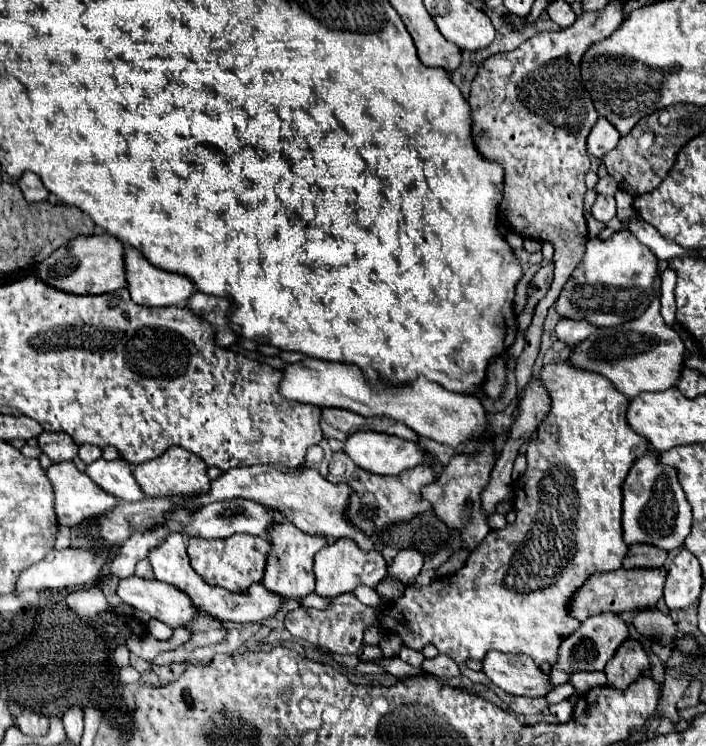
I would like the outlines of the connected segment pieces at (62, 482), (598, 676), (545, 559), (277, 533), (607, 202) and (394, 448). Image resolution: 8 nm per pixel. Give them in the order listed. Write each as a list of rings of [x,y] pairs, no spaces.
[[[71,461],[53,463],[47,469],[47,479],[51,481],[53,491],[55,491],[55,515],[57,515],[57,521],[61,525],[67,525],[67,527],[75,527],[75,525],[83,523],[83,519],[91,519],[95,515],[103,515],[103,511],[109,511],[119,501],[119,499],[107,495],[85,473],[81,473]]]
[[[595,671],[595,673],[575,673],[571,677],[571,683],[575,685],[577,693],[587,693],[593,687],[603,687],[605,685],[605,673],[603,671]]]
[[[555,359],[553,363],[545,365],[541,369],[541,379],[553,399],[551,403],[551,413],[547,415],[547,419],[539,425],[539,431],[537,431],[537,439],[529,441],[529,447],[527,447],[527,471],[525,475],[513,483],[513,503],[515,503],[515,511],[517,511],[517,521],[507,525],[505,529],[501,531],[491,531],[481,543],[479,547],[471,553],[471,557],[463,563],[463,567],[453,573],[453,575],[447,575],[447,577],[437,577],[433,583],[425,585],[425,587],[413,587],[413,585],[407,585],[405,587],[405,593],[401,597],[395,599],[395,605],[393,603],[381,603],[379,607],[369,607],[369,605],[363,605],[353,593],[345,593],[345,595],[339,595],[335,599],[331,599],[329,607],[327,609],[307,609],[307,607],[297,607],[293,611],[289,611],[285,615],[284,625],[287,627],[287,631],[297,637],[297,639],[305,639],[309,643],[313,643],[315,647],[325,647],[329,649],[331,653],[339,653],[339,655],[357,655],[359,653],[359,647],[361,647],[361,639],[363,639],[363,631],[367,627],[379,627],[383,631],[389,631],[389,633],[397,633],[403,643],[415,651],[423,651],[425,645],[433,643],[441,653],[449,655],[457,665],[463,665],[467,659],[475,659],[475,661],[481,661],[487,651],[503,651],[503,653],[525,653],[525,655],[531,655],[535,659],[535,663],[555,663],[555,655],[557,655],[557,649],[559,649],[559,643],[571,635],[571,631],[575,631],[579,627],[579,621],[573,619],[567,611],[567,603],[571,601],[571,595],[581,587],[581,583],[585,583],[585,579],[595,573],[595,571],[615,571],[615,569],[621,569],[621,561],[623,557],[627,555],[627,545],[623,543],[623,531],[621,531],[621,485],[623,485],[623,479],[627,477],[627,471],[631,469],[631,463],[635,459],[639,459],[639,455],[643,455],[643,451],[647,451],[649,447],[649,441],[635,433],[631,429],[631,425],[627,423],[627,407],[629,407],[629,399],[621,393],[621,391],[615,391],[615,387],[611,387],[611,383],[607,383],[607,377],[603,375],[595,375],[593,371],[583,371],[583,369],[577,369],[575,365],[567,363],[567,359]]]
[[[275,523],[267,531],[271,551],[267,553],[267,563],[265,563],[265,575],[263,575],[263,587],[271,593],[281,595],[283,599],[303,599],[309,595],[315,587],[315,577],[313,577],[313,555],[329,545],[327,537],[321,535],[309,535],[299,531],[293,523]]]
[[[599,193],[591,207],[591,215],[601,223],[609,223],[615,217],[615,197],[607,197]]]
[[[375,431],[353,433],[343,451],[355,465],[379,475],[397,475],[425,461],[425,453],[413,441]]]

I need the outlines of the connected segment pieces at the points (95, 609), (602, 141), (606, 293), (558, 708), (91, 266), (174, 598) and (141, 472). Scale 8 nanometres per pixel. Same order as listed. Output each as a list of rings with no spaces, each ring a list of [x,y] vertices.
[[[97,585],[89,587],[89,589],[79,589],[79,591],[69,593],[67,605],[73,611],[77,611],[79,615],[87,615],[87,617],[95,617],[97,613],[109,609],[107,599],[105,599],[103,591]]]
[[[599,117],[587,137],[587,151],[601,159],[603,155],[607,155],[611,149],[617,147],[619,139],[621,139],[621,133],[607,119]]]
[[[629,229],[617,231],[609,239],[589,237],[585,255],[565,283],[557,301],[561,317],[587,319],[597,327],[615,327],[637,319],[655,299],[653,281],[659,275],[659,259]]]
[[[567,699],[561,701],[561,703],[557,703],[557,705],[549,705],[549,709],[551,709],[551,713],[557,717],[559,723],[569,721],[569,719],[571,719],[571,713],[573,713],[573,707],[571,707],[571,703],[569,703]]]
[[[109,233],[75,237],[67,245],[53,251],[47,259],[43,259],[35,273],[41,281],[71,295],[103,295],[127,285],[125,267],[123,267],[123,243]]]
[[[137,575],[119,579],[117,595],[139,611],[147,611],[151,617],[163,621],[171,629],[187,627],[191,617],[197,613],[191,601],[179,593],[179,589],[159,583],[155,579],[147,581]]]
[[[169,447],[163,457],[151,459],[147,463],[141,463],[135,467],[135,479],[141,485],[143,493],[147,497],[181,497],[181,499],[191,499],[195,495],[203,495],[205,491],[211,489],[211,481],[207,477],[207,465],[199,455],[193,455],[191,451],[183,447]]]

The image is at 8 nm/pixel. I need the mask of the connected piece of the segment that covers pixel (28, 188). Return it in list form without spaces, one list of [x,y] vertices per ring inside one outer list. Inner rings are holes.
[[[27,171],[25,175],[21,175],[19,181],[17,181],[17,185],[19,185],[19,189],[23,191],[25,199],[31,201],[31,203],[43,201],[43,199],[47,199],[47,195],[49,195],[49,191],[45,189],[43,181],[41,181],[35,173],[31,173],[31,171]]]

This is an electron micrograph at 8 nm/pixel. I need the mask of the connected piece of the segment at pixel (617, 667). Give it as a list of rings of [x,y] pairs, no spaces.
[[[625,639],[613,659],[607,663],[607,687],[627,689],[637,677],[649,673],[647,651],[635,639]]]

